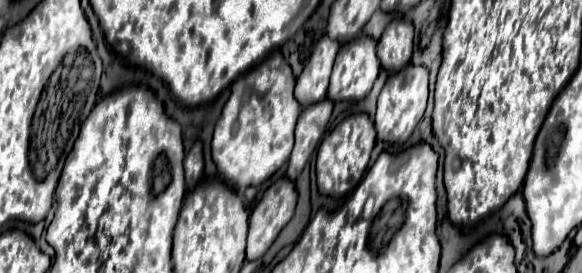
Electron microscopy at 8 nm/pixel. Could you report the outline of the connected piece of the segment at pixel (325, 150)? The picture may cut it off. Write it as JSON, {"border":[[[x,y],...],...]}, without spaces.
{"border":[[[366,113],[350,115],[346,117],[320,145],[318,159],[316,159],[316,179],[318,179],[318,191],[322,195],[330,197],[346,197],[350,195],[360,179],[364,177],[364,171],[368,167],[372,149],[376,143],[376,131],[374,123]]]}

